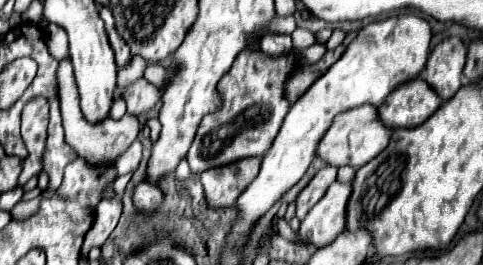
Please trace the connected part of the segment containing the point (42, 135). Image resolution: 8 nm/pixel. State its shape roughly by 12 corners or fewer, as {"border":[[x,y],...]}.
{"border":[[34,98],[22,112],[28,150],[18,184],[42,170],[46,150],[46,100]]}

